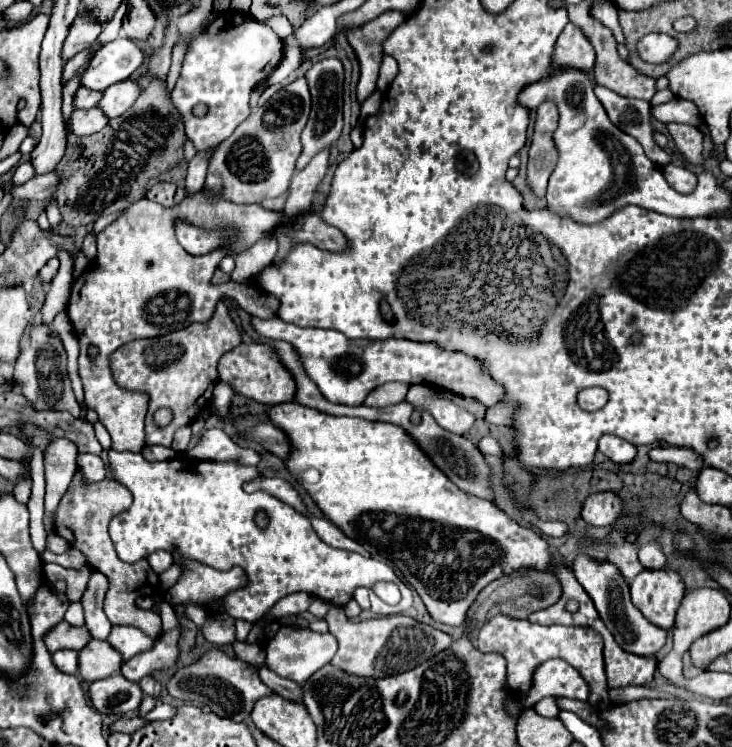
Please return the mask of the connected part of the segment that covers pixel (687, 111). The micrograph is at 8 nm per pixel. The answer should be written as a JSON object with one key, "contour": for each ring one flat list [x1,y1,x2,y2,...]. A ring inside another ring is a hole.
{"contour":[[673,98,665,104,659,104,659,106,653,106,651,108,653,116,659,120,659,122,685,122,685,124,693,124,693,126,701,126,701,116,697,112,697,106,689,100,681,100,681,98]]}

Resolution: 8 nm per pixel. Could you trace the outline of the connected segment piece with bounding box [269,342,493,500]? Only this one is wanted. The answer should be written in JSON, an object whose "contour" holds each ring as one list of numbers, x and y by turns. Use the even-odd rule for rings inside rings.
{"contour":[[269,342,269,344,277,350,281,362,293,372,293,376,297,380,297,398,295,398,295,402,299,402,303,406,309,406,309,408,315,408,315,410,321,410,325,414,333,414,333,416,357,416,357,418,365,418,365,420,379,420,379,422,397,424,403,430,409,430,409,434,417,440,417,444,425,450,425,454,455,482,457,488,461,488,467,494,473,494,473,496,479,496,479,498,485,498,485,500,493,500,493,490,491,490,491,482,489,482,491,480,491,468,487,466,487,462,485,462,483,454,479,452,477,444,473,444,469,438,457,436,453,432,443,430,441,426,437,426,435,418,429,412,417,414,415,408,409,402,399,402,399,404,387,406,387,408,369,408,365,404,361,404,361,406,331,404,317,390,315,382,311,382,311,378,305,374,305,368,301,366,301,354,297,354,297,350,293,350,293,346,289,346,289,342]]}

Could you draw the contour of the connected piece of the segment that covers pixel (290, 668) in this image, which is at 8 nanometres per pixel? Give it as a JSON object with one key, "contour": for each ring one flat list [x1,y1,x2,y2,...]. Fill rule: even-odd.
{"contour":[[281,626,279,632,271,640,265,642,263,650,267,654,265,662,267,662,267,666,271,670,275,670,283,678,289,678,289,680,293,680,297,684,303,684,321,666,331,662,333,654,337,652,337,640,329,632,327,634,317,634,317,632,309,630,309,628,295,630,295,628,289,628,289,626]]}

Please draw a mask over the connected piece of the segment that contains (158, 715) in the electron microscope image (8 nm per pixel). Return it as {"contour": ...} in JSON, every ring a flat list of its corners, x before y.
{"contour":[[159,702,149,714,145,714,145,718,147,718,147,722,151,722,151,720,165,720,165,718,171,718,171,714,175,714,175,706]]}

